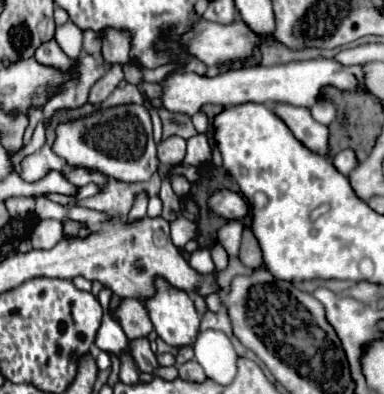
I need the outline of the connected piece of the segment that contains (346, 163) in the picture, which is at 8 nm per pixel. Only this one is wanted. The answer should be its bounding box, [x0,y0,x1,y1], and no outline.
[331,150,357,176]

